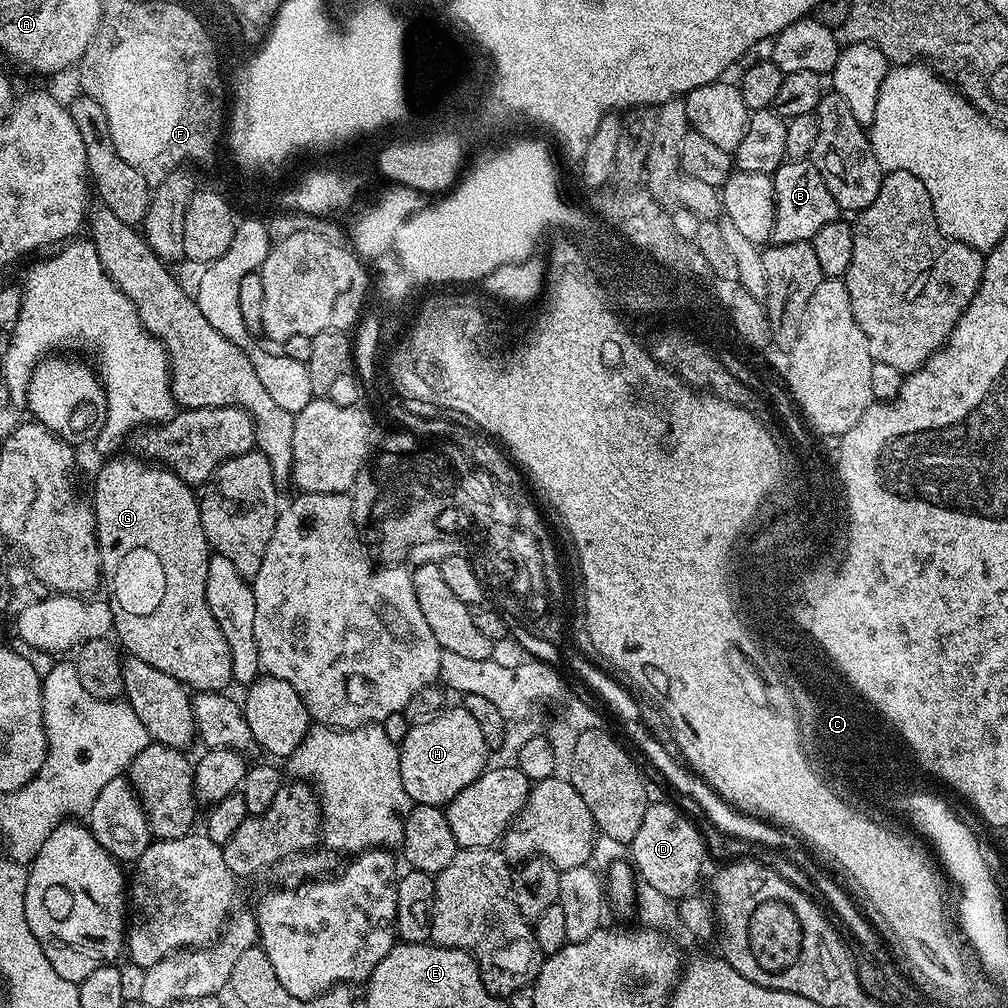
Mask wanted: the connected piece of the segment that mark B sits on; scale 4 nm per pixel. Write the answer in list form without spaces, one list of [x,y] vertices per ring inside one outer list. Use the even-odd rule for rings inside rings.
[[[793,160],[781,164],[772,176],[772,185],[776,195],[776,221],[772,231],[772,244],[811,241],[812,236],[818,234],[818,230],[822,230],[822,226],[838,219],[834,194],[826,190],[822,174],[810,162]]]

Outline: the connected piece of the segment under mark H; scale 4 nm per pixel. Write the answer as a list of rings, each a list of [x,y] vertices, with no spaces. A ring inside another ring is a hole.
[[[463,706],[445,707],[443,711],[431,716],[429,720],[411,725],[404,740],[399,741],[398,747],[402,786],[406,786],[406,794],[412,804],[425,804],[435,808],[448,805],[456,795],[466,790],[466,786],[470,786],[470,782],[474,782],[474,778],[480,776],[489,763],[488,743],[482,738],[482,730],[478,727],[478,722],[474,722],[473,716]]]

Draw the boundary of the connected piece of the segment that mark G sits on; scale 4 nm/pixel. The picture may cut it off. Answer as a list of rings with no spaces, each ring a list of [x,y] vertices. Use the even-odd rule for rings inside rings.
[[[120,456],[117,460],[108,460],[100,468],[96,476],[96,485],[92,488],[90,505],[96,519],[96,542],[99,548],[100,567],[105,573],[112,572],[112,581],[108,584],[106,599],[113,612],[113,629],[115,639],[119,647],[129,656],[137,656],[144,662],[148,662],[157,670],[172,675],[181,684],[189,689],[199,692],[221,692],[233,683],[232,659],[230,658],[230,646],[226,646],[226,638],[222,638],[222,630],[218,622],[214,622],[214,614],[210,614],[210,606],[206,602],[206,574],[208,573],[208,558],[210,545],[206,534],[202,530],[200,521],[200,501],[194,488],[177,477],[169,468],[157,466],[144,458],[132,456]]]

